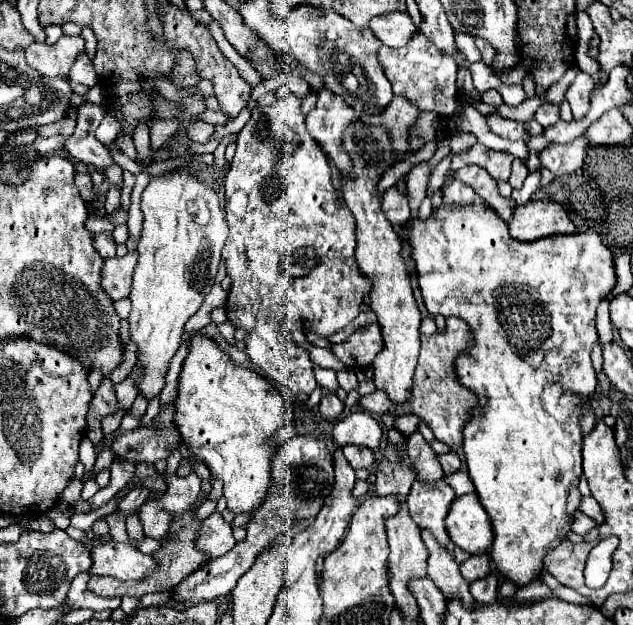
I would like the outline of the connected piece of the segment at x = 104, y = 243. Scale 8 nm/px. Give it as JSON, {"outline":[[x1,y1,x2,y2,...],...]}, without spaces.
{"outline":[[96,235,96,249,102,259,110,259,116,253,116,243,108,235]]}

